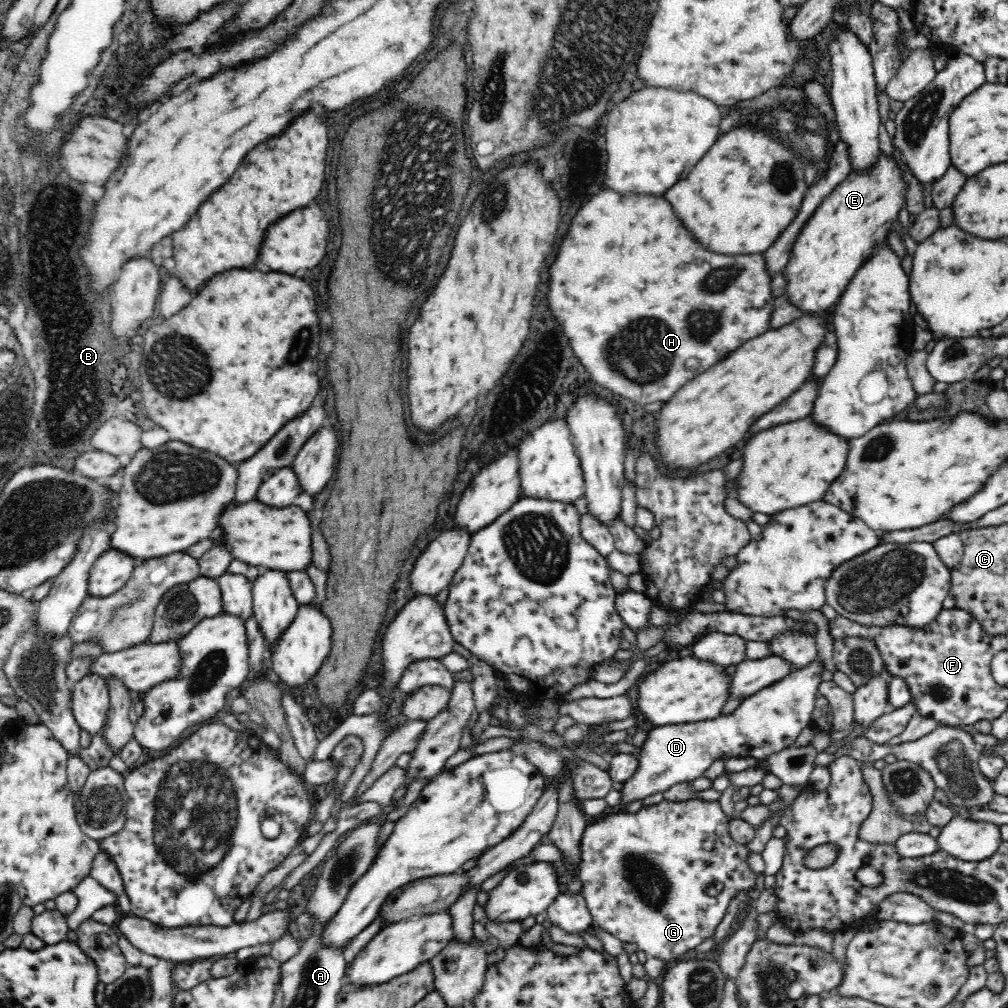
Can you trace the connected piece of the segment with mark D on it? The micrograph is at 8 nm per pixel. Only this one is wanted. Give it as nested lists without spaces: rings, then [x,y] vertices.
[[[814,662],[789,673],[783,680],[756,692],[746,698],[739,708],[714,720],[694,722],[694,724],[672,724],[672,726],[654,727],[647,736],[636,756],[638,768],[623,784],[620,803],[605,813],[626,811],[627,806],[635,801],[642,801],[652,794],[670,790],[676,784],[690,783],[704,774],[716,758],[766,759],[772,752],[793,746],[800,732],[813,724],[811,722],[816,693],[822,683],[823,662]]]

